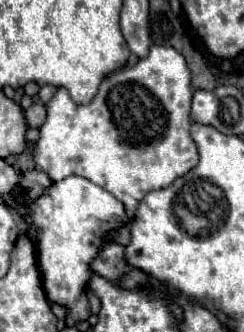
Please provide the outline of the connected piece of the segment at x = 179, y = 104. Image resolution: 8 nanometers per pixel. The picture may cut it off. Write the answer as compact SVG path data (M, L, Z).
M152 46L150 54L136 66L126 66L102 80L98 96L88 104L74 104L64 88L46 104L46 120L40 126L40 138L34 144L32 158L36 168L48 174L52 182L64 180L66 176L82 176L124 204L128 224L136 216L138 202L154 190L170 186L176 178L184 176L198 164L198 148L190 138L190 70L180 52L172 46Z

